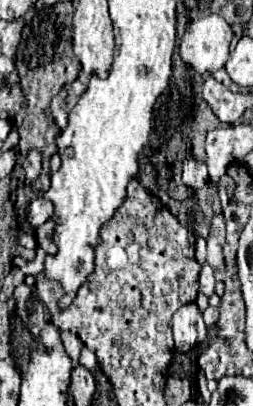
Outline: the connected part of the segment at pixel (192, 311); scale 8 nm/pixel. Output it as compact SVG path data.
M195 302L181 306L173 314L173 338L179 352L187 352L195 344L207 338L207 328L203 324L203 314Z

